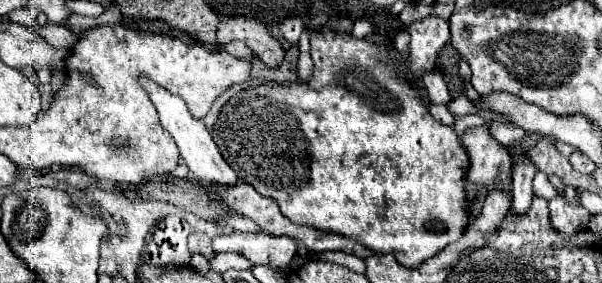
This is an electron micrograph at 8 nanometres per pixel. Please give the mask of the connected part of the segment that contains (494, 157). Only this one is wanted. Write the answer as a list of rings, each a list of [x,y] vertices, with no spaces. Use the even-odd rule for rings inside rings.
[[[491,123],[481,127],[471,127],[461,135],[471,167],[467,171],[467,181],[487,185],[489,189],[509,189],[511,187],[511,159],[509,149],[495,141],[489,131]]]

